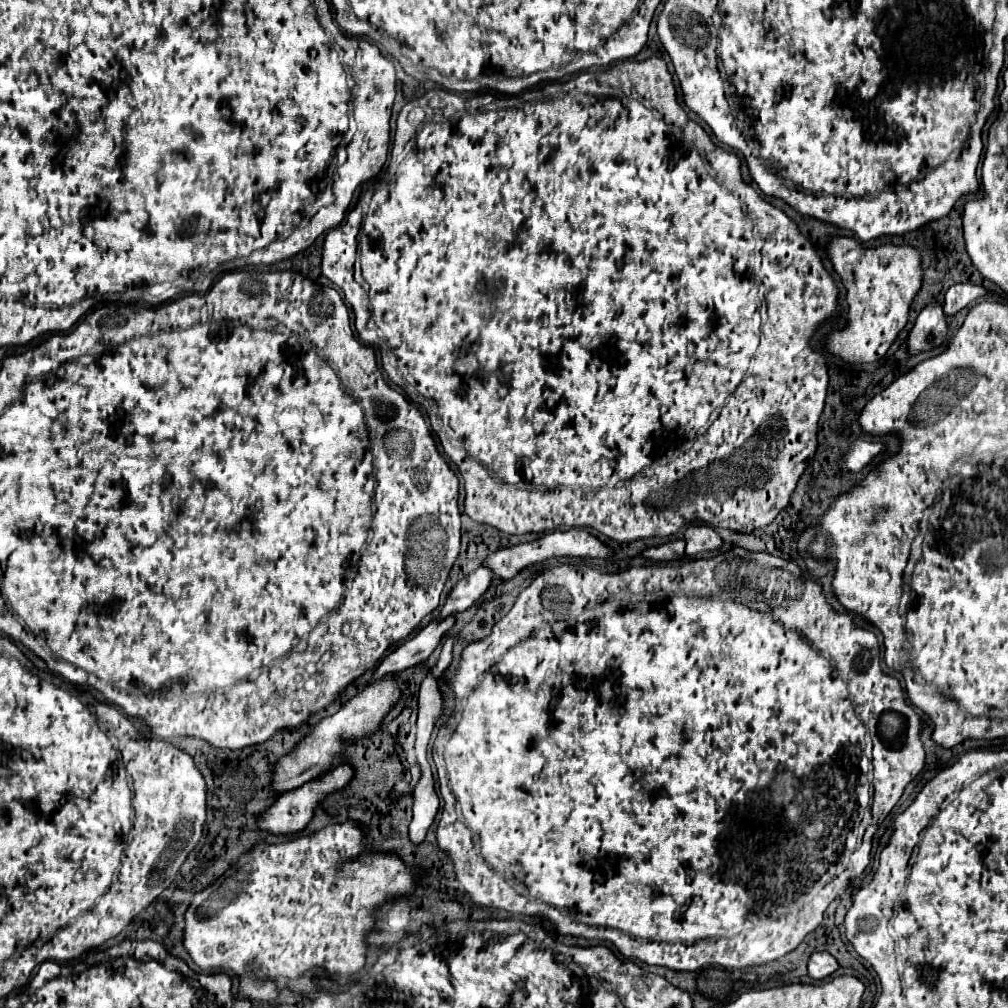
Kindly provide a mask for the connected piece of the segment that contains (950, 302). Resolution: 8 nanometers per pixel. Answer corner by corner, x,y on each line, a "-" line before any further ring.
955,284
945,294
943,310
945,310
947,316
953,316
959,310
963,310
965,306
969,306
971,302
983,298
985,294
987,294
987,290
979,284

